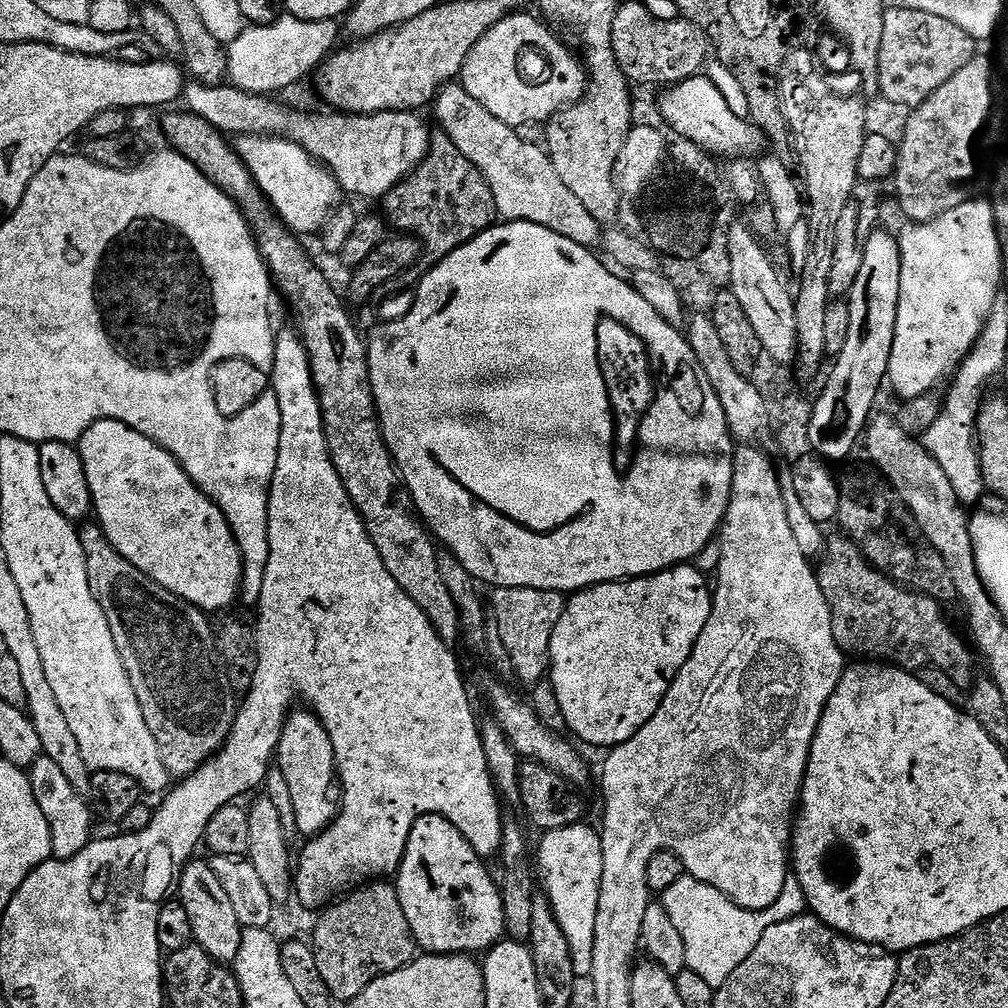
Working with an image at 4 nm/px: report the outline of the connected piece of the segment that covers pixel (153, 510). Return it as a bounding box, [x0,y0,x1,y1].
[78,420,244,614]

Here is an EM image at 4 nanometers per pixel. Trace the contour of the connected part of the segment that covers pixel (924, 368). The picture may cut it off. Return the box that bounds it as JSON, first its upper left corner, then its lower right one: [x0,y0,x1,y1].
[887,198,1006,401]

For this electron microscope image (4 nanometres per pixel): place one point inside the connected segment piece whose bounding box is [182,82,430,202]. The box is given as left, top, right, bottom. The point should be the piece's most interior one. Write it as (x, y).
(368, 155)

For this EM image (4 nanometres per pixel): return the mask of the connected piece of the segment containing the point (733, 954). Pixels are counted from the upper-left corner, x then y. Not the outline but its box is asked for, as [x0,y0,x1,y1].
[662,874,806,989]

